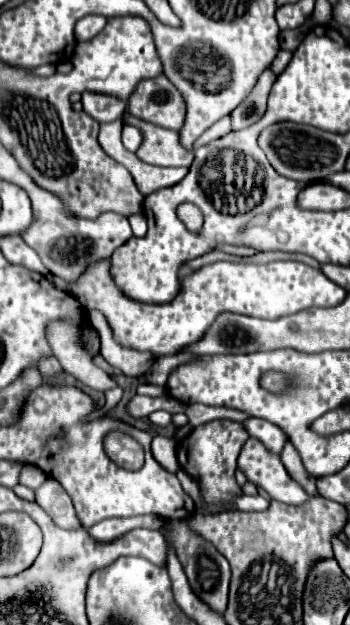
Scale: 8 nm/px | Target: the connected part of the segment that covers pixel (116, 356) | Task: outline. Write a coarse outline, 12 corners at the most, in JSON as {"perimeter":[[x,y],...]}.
{"perimeter":[[88,312],[102,338],[102,356],[126,376],[146,374],[152,354],[120,346],[106,316]]}

